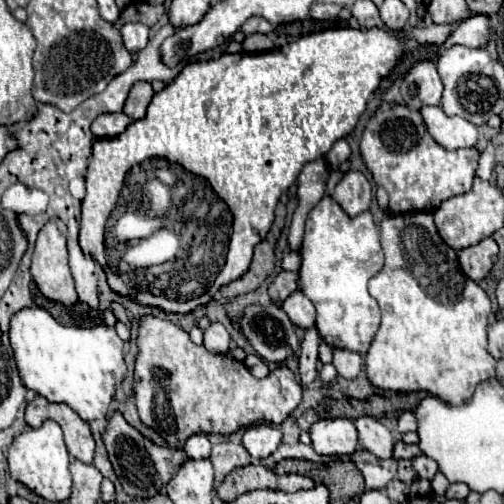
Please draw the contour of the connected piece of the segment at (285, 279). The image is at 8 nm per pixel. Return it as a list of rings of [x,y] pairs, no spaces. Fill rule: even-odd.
[[[281,271],[269,285],[269,297],[275,305],[283,305],[283,299],[287,299],[287,295],[291,295],[291,291],[297,291],[299,275],[291,273],[291,271]]]

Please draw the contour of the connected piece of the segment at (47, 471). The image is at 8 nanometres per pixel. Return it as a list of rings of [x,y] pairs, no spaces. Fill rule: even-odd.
[[[47,419],[39,429],[25,429],[19,437],[13,439],[9,453],[9,471],[11,477],[31,491],[41,495],[47,501],[65,501],[71,495],[71,475],[69,475],[69,453],[63,441],[59,423]]]

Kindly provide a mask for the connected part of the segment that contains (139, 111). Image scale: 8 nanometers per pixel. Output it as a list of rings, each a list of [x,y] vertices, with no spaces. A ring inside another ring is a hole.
[[[141,81],[141,83],[135,83],[135,87],[131,89],[129,97],[127,97],[127,103],[125,103],[125,109],[123,113],[129,115],[131,119],[143,119],[145,113],[147,113],[147,107],[151,103],[153,95],[151,95],[151,85]]]

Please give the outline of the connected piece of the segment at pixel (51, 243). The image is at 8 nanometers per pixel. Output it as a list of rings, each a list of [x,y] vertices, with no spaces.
[[[53,217],[45,223],[45,227],[37,235],[37,243],[35,243],[35,249],[33,249],[31,275],[33,275],[39,291],[47,299],[59,301],[63,305],[73,305],[73,303],[77,303],[77,291],[75,291],[75,281],[71,277],[71,269],[69,269],[69,263],[67,263],[65,237],[67,237],[67,227],[59,217]]]

